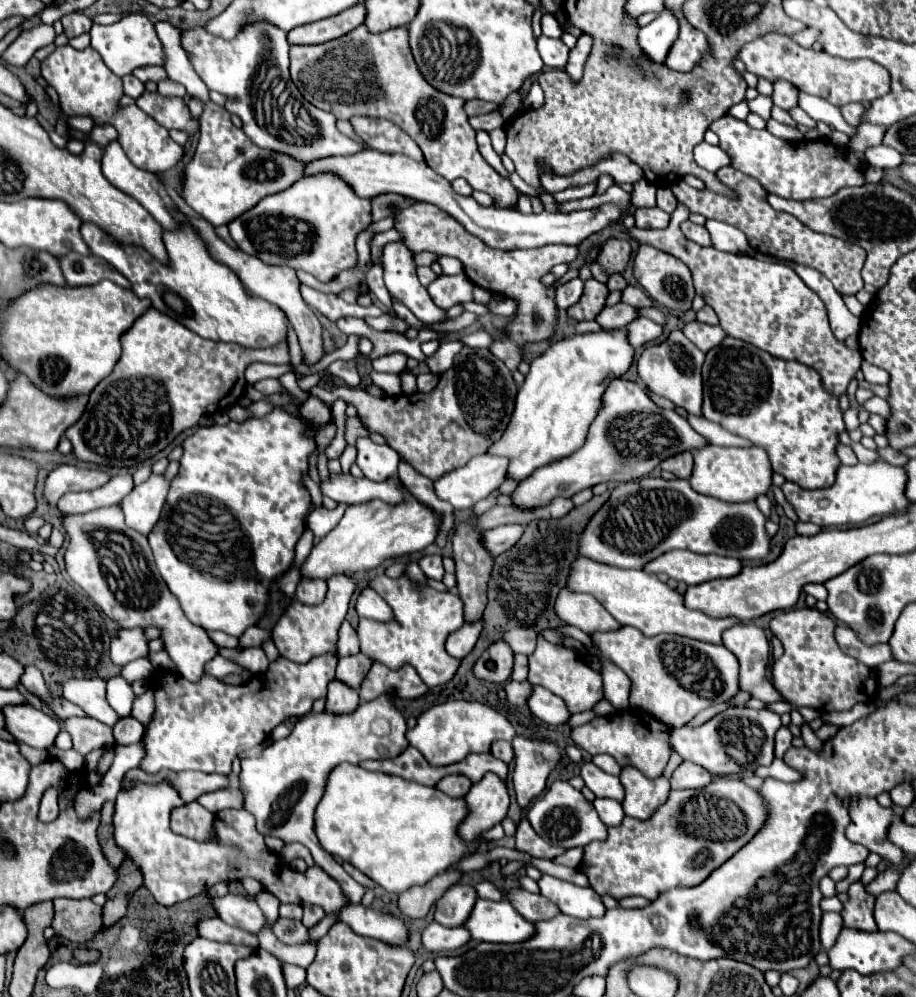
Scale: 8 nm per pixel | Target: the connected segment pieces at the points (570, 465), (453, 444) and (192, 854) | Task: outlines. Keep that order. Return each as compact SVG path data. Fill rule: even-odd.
M614 379L602 397L602 403L604 407L592 421L586 443L578 451L538 467L528 479L520 481L518 489L512 493L516 507L534 509L548 505L554 497L572 497L574 493L598 483L634 481L648 475L664 459L710 443L676 411L656 407L638 383Z
M462 347L462 351L454 357L454 365L438 377L438 385L430 393L374 397L368 391L358 387L330 389L321 386L315 386L310 391L310 394L320 397L328 407L332 407L336 399L346 401L346 405L354 405L360 421L370 433L380 433L386 439L386 445L398 451L400 461L410 463L412 467L416 467L416 471L420 471L420 475L432 481L446 475L446 471L464 467L474 455L486 453L490 443L496 443L504 435L514 411L516 393L518 387L512 379L512 371L504 363L500 363L500 359L496 359L488 349L472 349L472 347Z
M132 783L132 787L124 787L118 793L116 799L116 813L114 813L114 839L116 843L128 853L128 857L138 865L138 869L144 875L144 887L150 889L154 899L160 905L174 905L180 901L186 901L190 897L200 895L202 891L208 891L212 885L220 881L242 881L246 877L252 877L260 881L260 885L276 895L280 903L298 903L298 905L320 905L326 913L338 911L344 907L344 895L340 885L328 877L318 865L310 867L306 873L294 871L276 851L270 851L264 843L264 837L256 831L256 819L252 813L244 809L224 809L220 811L218 819L214 821L214 837L210 841L194 841L184 835L176 835L170 829L170 813L176 807L182 807L184 801L180 799L176 787L170 787L172 783Z

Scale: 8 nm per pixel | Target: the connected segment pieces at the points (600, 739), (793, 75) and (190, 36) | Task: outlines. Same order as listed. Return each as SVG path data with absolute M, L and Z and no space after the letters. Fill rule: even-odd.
M632 707L616 711L608 717L594 717L590 723L572 729L572 739L580 749L586 749L590 755L608 753L620 767L636 767L648 779L656 779L662 775L674 751L668 735L670 727L664 727L664 723L652 719L652 715L648 715L646 711L636 711Z
M768 33L768 35L762 35L746 43L740 49L738 59L742 59L742 63L746 65L746 71L756 77L764 77L770 83L778 79L786 79L798 91L822 97L836 107L842 107L854 101L858 103L874 101L882 97L890 87L890 73L878 63L868 61L868 59L856 59L856 61L846 59L844 61L840 57L828 55L826 51L816 51L814 47L806 49L798 45L790 35L782 35L782 33Z
M250 23L236 39L220 39L204 31L204 27L192 27L182 31L180 45L206 87L226 95L228 111L242 119L244 133L258 147L288 153L300 161L360 153L362 145L336 129L336 117L332 113L304 103L288 73L290 43L286 35L286 31L270 23ZM300 109L306 109L310 119L300 119Z

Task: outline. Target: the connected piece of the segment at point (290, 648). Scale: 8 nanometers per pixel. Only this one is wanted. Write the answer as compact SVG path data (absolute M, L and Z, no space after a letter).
M338 573L326 579L328 583L328 593L322 603L318 605L306 605L300 601L294 601L288 611L282 615L282 619L276 623L272 631L272 641L276 643L278 651L282 657L296 661L296 663L308 663L308 659L316 655L324 655L330 651L336 651L336 637L338 637L338 627L346 617L350 599L356 591L358 581L352 575Z

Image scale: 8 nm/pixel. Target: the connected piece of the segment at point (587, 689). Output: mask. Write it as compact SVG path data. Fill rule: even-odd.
M540 635L538 637L538 647L528 657L528 661L530 661L528 681L536 683L536 685L542 685L548 691L552 691L554 695L558 695L566 703L566 707L568 707L568 711L572 715L588 711L598 701L604 699L604 689L602 689L602 677L600 677L600 673L594 671L588 663L584 663L584 659L576 651L572 651L568 647L562 647L562 645L552 645L552 643L548 643Z

